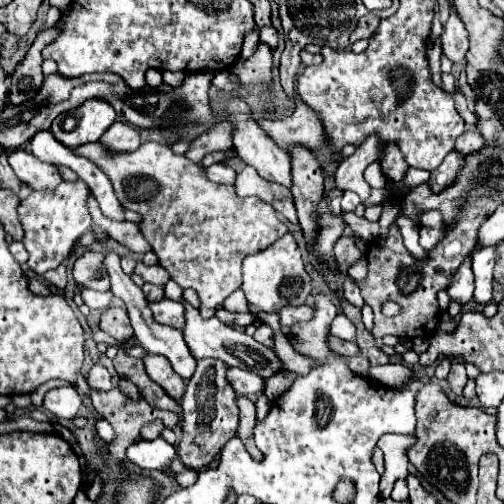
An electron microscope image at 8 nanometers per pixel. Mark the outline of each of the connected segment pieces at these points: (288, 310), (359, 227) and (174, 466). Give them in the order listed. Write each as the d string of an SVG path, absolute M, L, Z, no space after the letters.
M301 305L301 307L281 307L279 309L279 321L281 325L287 325L291 327L293 323L301 323L301 321L309 321L311 319L311 307L307 305Z
M344 213L343 219L354 233L365 240L373 240L379 234L378 222L367 221L367 219L359 217L355 213Z
M173 459L169 463L169 471L165 471L165 475L169 475L173 481L177 481L181 487L193 485L197 481L197 473L193 469L187 469L185 465L181 465L179 459Z

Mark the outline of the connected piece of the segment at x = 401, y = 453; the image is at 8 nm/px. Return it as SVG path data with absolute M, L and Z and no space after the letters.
M383 435L377 441L377 447L385 455L385 471L381 475L381 495L389 497L393 483L399 477L409 475L409 459L405 449L413 445L415 439L411 435Z

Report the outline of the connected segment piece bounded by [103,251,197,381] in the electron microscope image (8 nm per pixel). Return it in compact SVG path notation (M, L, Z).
M113 251L105 253L103 263L105 263L107 273L109 273L109 279L111 279L111 293L113 293L115 297L123 299L125 305L127 305L127 313L129 313L129 319L131 319L131 325L133 325L133 329L135 329L135 337L137 337L139 345L145 347L145 349L151 351L151 353L157 353L157 355L167 357L169 363L173 365L173 369L175 369L185 381L189 381L189 379L193 377L193 373L195 373L197 361L195 361L195 357L191 355L191 351L187 349L187 345L185 345L185 341L183 341L181 329L171 329L171 327L167 327L167 325L155 325L155 321L153 321L153 317L151 317L151 311L147 309L147 301L145 301L143 291L131 281L129 275L123 273L123 269L121 269L121 265L119 265L119 255L117 255L117 253L113 253Z

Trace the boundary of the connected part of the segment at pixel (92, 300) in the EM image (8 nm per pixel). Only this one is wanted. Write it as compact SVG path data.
M83 289L83 291L81 291L81 297L83 297L85 305L89 305L89 307L109 307L113 295L111 295L109 291L107 291L107 293L99 293L99 291Z

